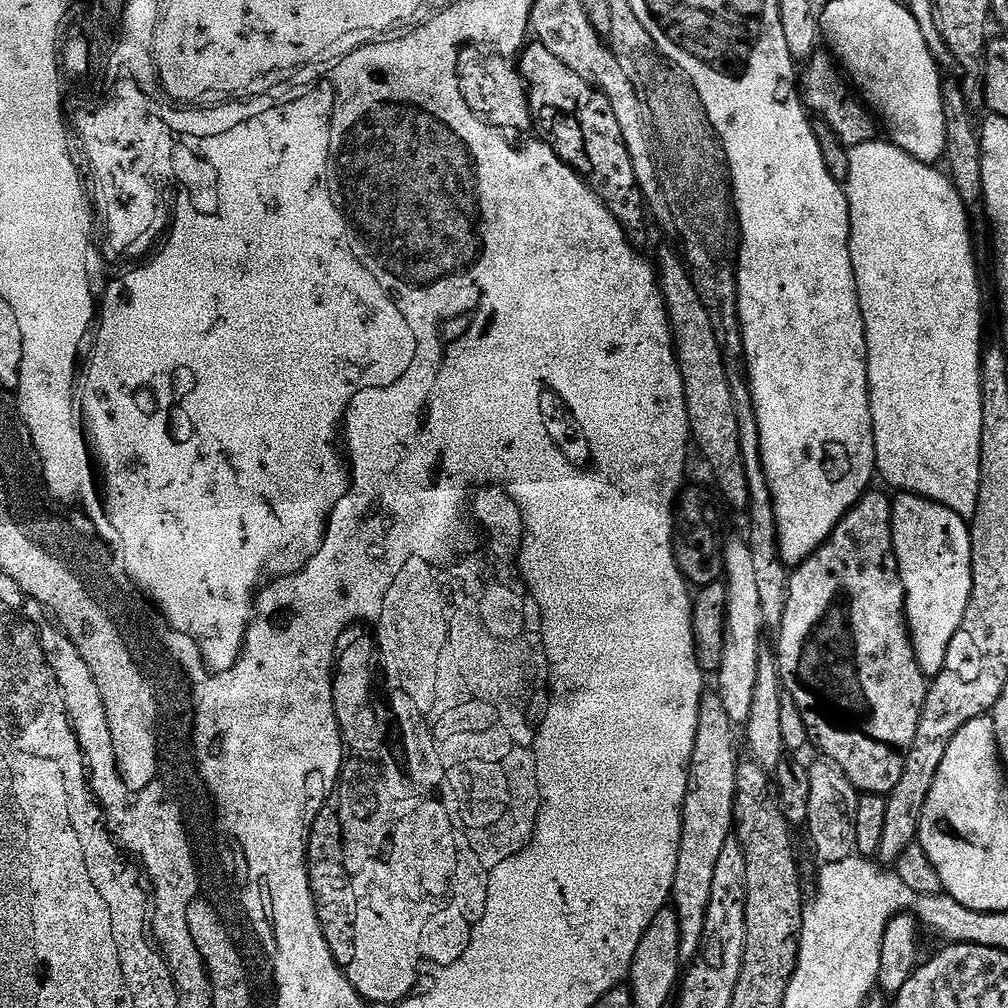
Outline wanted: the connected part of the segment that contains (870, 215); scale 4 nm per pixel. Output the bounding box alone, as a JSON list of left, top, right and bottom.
[846,138,984,518]

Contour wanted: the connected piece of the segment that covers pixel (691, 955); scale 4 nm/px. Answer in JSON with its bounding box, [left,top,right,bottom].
[670,690,736,966]

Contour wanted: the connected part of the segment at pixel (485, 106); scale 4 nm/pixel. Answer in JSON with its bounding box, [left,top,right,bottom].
[458,52,534,132]

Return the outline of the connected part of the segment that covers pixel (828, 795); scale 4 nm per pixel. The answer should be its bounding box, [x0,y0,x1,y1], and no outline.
[806,762,860,865]

